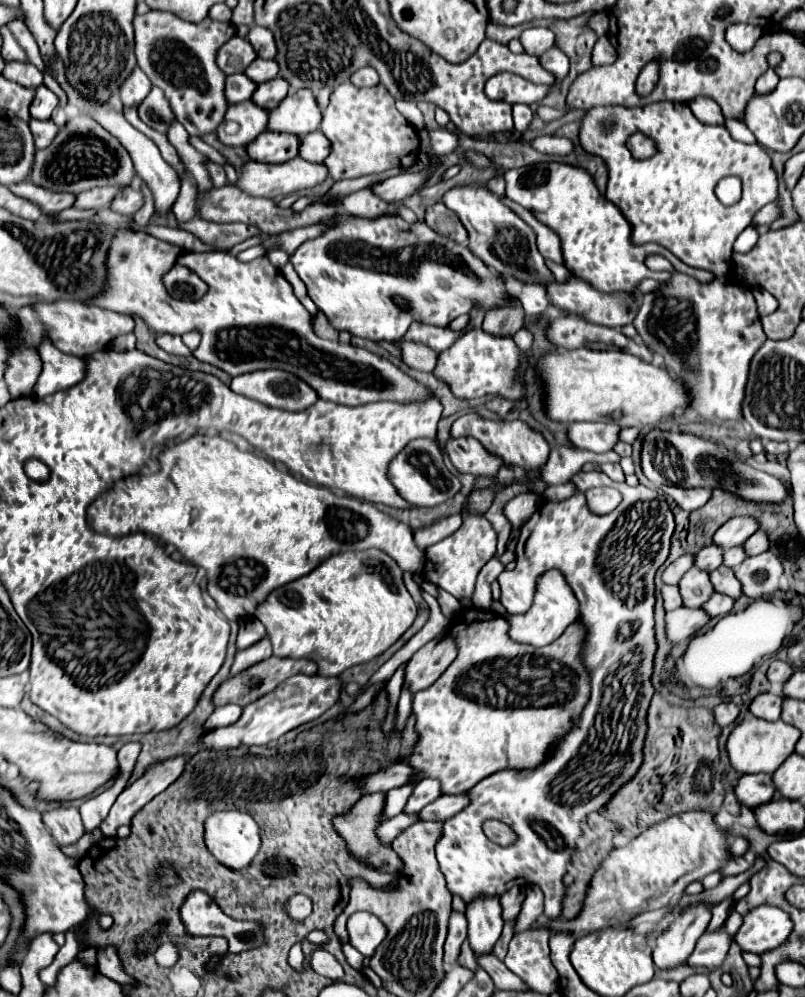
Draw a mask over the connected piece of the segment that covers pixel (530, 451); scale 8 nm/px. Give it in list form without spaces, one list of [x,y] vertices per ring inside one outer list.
[[[466,413],[466,415],[458,417],[452,423],[452,431],[450,433],[452,433],[452,437],[472,435],[490,453],[500,455],[504,463],[520,465],[524,471],[534,471],[534,469],[542,467],[548,461],[548,453],[550,453],[550,447],[548,447],[546,439],[542,437],[542,433],[534,431],[524,421],[488,421],[488,419],[482,419],[478,413]]]

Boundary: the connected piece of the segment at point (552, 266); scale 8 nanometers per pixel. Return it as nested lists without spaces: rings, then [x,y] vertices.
[[[545,259],[545,263],[557,281],[564,282],[571,275],[563,264],[557,264],[548,259]]]

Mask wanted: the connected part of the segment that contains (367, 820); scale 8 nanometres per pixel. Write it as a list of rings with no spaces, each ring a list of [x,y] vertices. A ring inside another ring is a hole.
[[[370,793],[366,795],[364,799],[360,799],[350,813],[342,815],[342,817],[336,817],[334,819],[334,827],[336,831],[346,839],[348,847],[352,853],[356,855],[364,855],[368,857],[370,863],[374,863],[376,867],[380,867],[382,871],[390,871],[390,873],[396,873],[400,871],[404,865],[402,865],[402,859],[396,855],[396,851],[390,847],[390,845],[384,845],[378,835],[376,835],[376,829],[380,827],[380,817],[384,813],[384,801],[386,801],[386,793]]]

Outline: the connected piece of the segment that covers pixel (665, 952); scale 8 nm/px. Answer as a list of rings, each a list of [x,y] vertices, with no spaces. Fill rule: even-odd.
[[[696,907],[694,911],[684,911],[674,923],[666,927],[666,931],[656,939],[656,949],[652,951],[652,959],[656,969],[674,969],[688,961],[690,953],[696,947],[698,937],[710,923],[712,913],[706,907]]]

